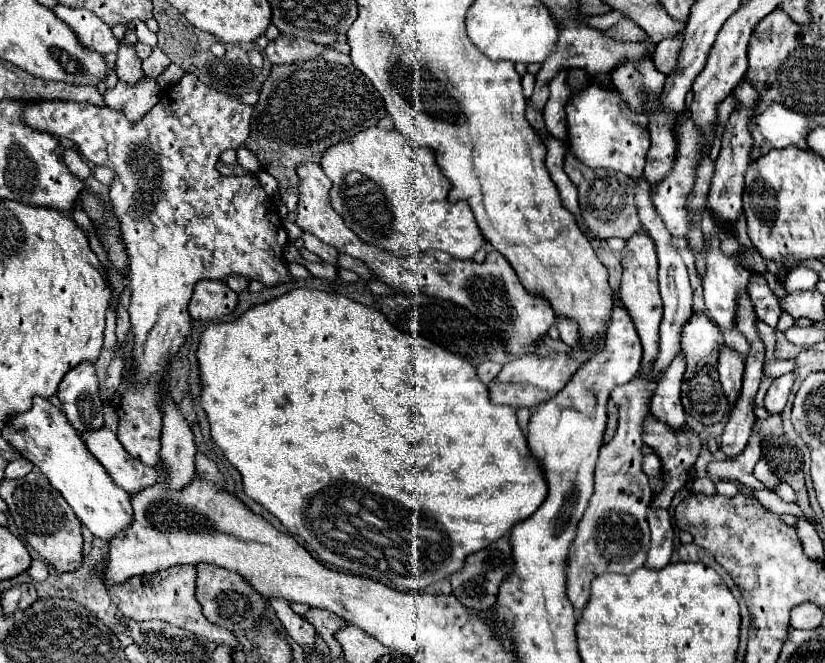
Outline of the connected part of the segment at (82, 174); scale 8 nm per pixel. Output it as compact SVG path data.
M65 149L63 157L65 157L65 163L67 163L67 167L71 169L73 175L77 175L77 177L83 179L83 181L89 177L91 169L89 169L89 165L81 159L81 155L79 155L75 149Z

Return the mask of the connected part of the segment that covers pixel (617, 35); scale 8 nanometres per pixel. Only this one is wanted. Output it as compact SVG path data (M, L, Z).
M621 19L617 25L609 27L603 35L611 37L611 39L619 39L619 41L643 41L645 39L641 27L629 19Z

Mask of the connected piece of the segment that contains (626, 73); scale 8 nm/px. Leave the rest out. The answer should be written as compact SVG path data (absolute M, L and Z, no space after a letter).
M645 57L639 63L625 63L617 67L611 73L611 81L633 113L645 113L643 103L651 95L661 93L665 75L655 69L649 57Z

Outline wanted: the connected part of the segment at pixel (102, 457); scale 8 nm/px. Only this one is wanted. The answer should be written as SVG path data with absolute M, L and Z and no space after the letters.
M101 427L97 431L91 431L85 437L87 449L97 457L97 461L107 469L111 479L123 487L127 493L135 495L145 487L155 485L159 479L159 471L155 467L143 465L135 461L125 447L119 443L115 431Z

